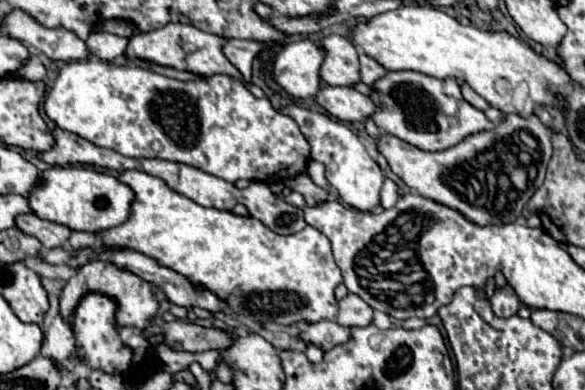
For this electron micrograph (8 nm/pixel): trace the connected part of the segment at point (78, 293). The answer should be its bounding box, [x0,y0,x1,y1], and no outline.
[60,261,158,329]

